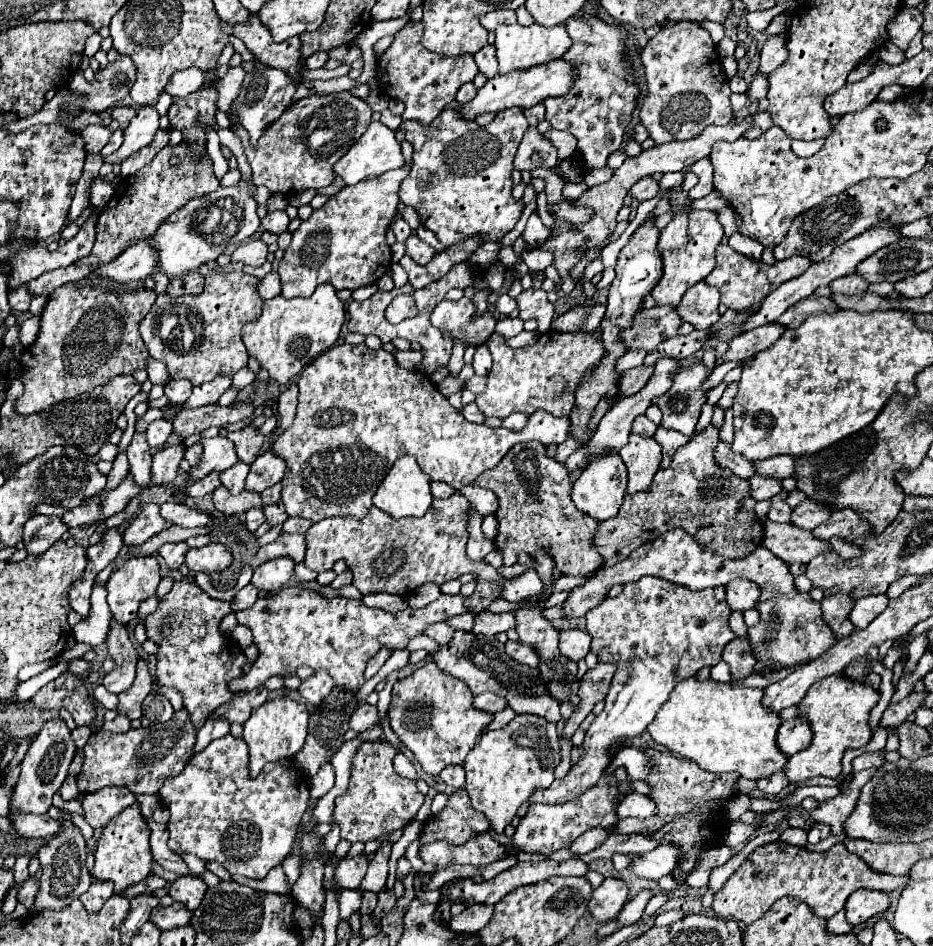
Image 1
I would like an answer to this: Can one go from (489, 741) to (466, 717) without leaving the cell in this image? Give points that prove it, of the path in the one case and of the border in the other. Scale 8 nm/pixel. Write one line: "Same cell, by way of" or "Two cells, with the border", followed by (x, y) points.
Two cells, with the border (464, 767), (466, 756), (470, 753), (470, 750), (474, 747), (474, 744), (478, 742), (480, 736), (485, 731)

